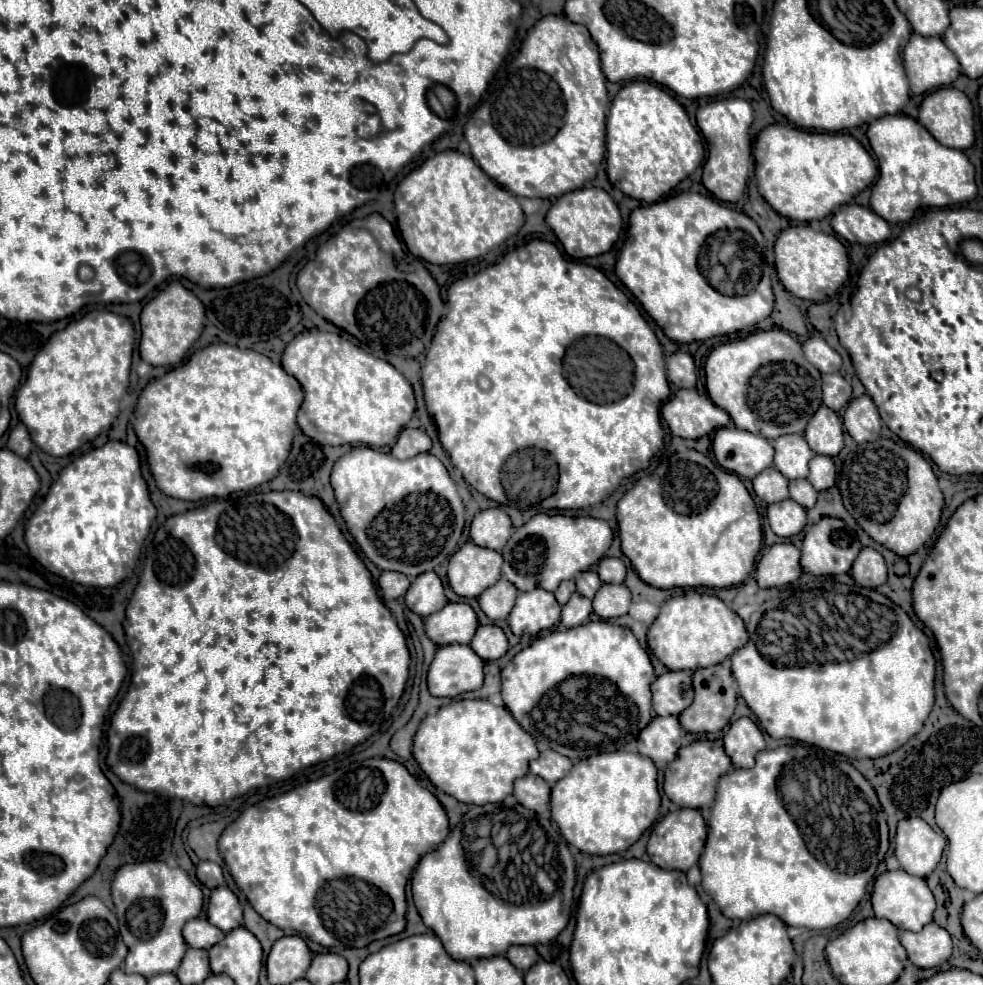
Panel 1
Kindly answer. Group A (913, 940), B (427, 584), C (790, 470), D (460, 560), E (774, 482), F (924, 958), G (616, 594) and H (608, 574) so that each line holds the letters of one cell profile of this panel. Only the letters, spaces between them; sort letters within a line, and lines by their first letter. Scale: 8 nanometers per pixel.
A F
B
C
D
E
G
H

